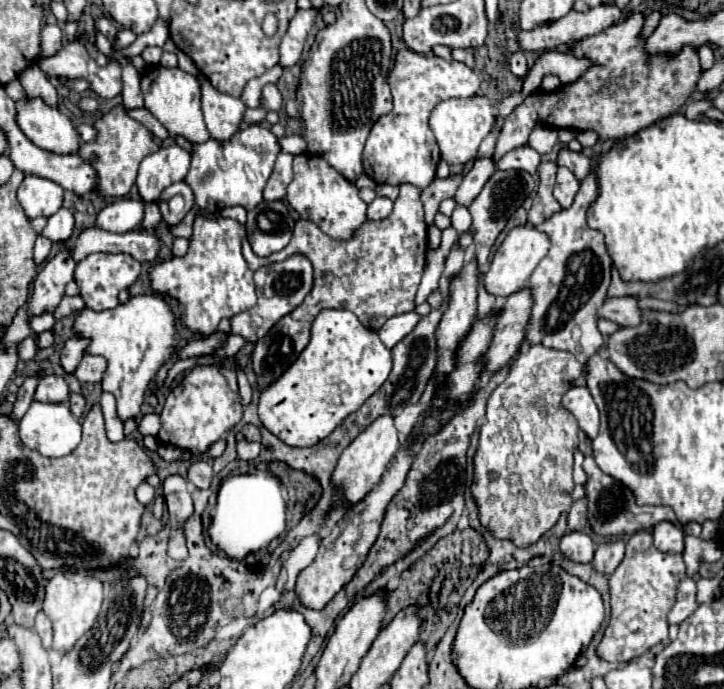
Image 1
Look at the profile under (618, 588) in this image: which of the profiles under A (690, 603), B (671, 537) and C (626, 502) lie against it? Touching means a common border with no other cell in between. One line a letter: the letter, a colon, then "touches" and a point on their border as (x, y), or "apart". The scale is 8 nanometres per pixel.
A: touches (675, 600)
B: touches (659, 549)
C: touches (637, 531)

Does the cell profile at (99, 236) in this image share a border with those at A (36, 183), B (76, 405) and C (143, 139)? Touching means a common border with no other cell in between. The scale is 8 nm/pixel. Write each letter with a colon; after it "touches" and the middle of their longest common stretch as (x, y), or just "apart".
A: apart
B: apart
C: apart

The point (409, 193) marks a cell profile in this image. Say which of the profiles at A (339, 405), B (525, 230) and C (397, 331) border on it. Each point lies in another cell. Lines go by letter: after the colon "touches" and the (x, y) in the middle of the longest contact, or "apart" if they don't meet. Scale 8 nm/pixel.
A: touches (309, 336)
B: apart
C: touches (394, 315)

